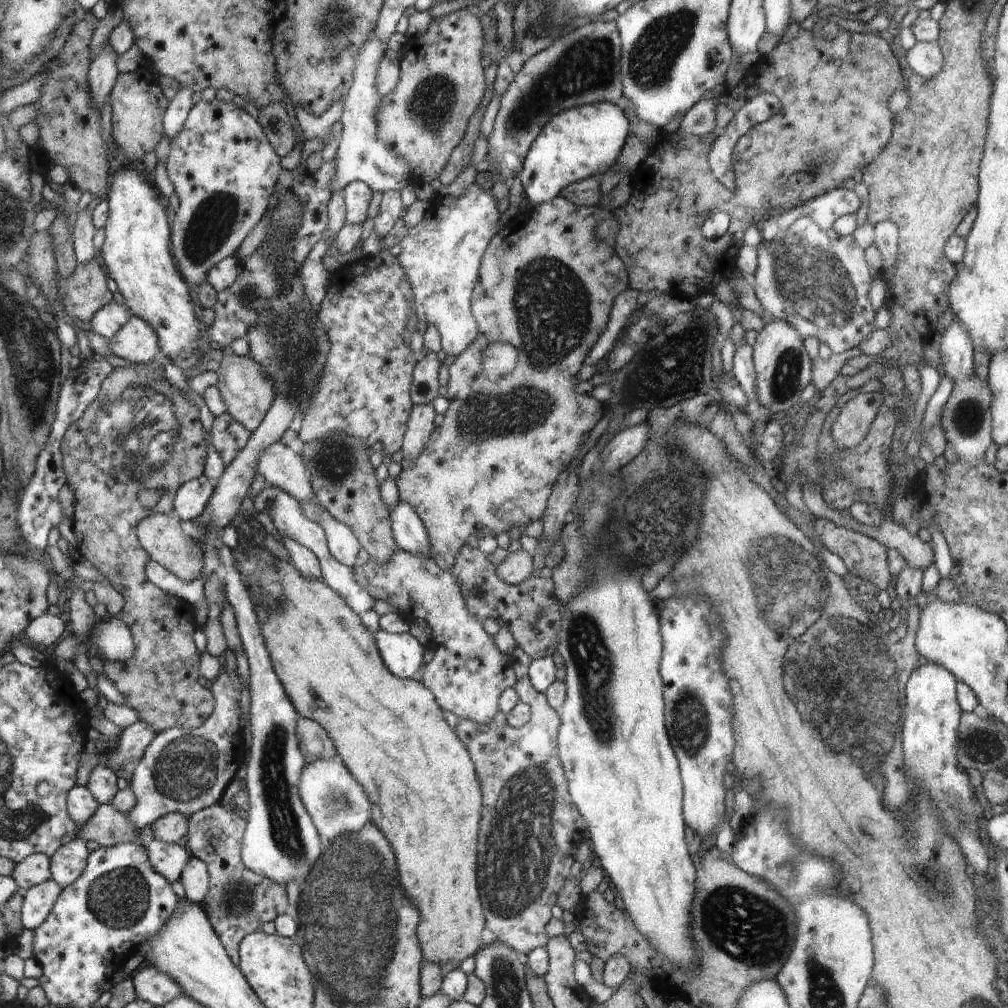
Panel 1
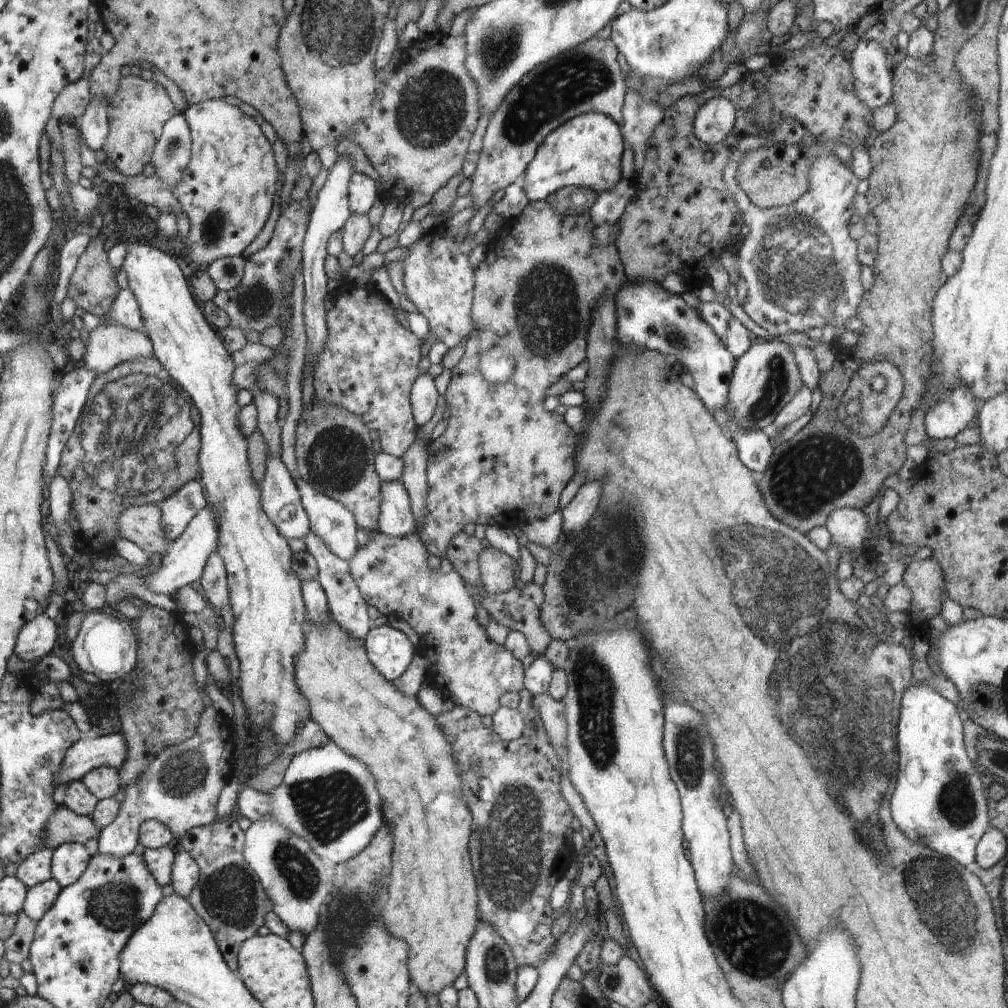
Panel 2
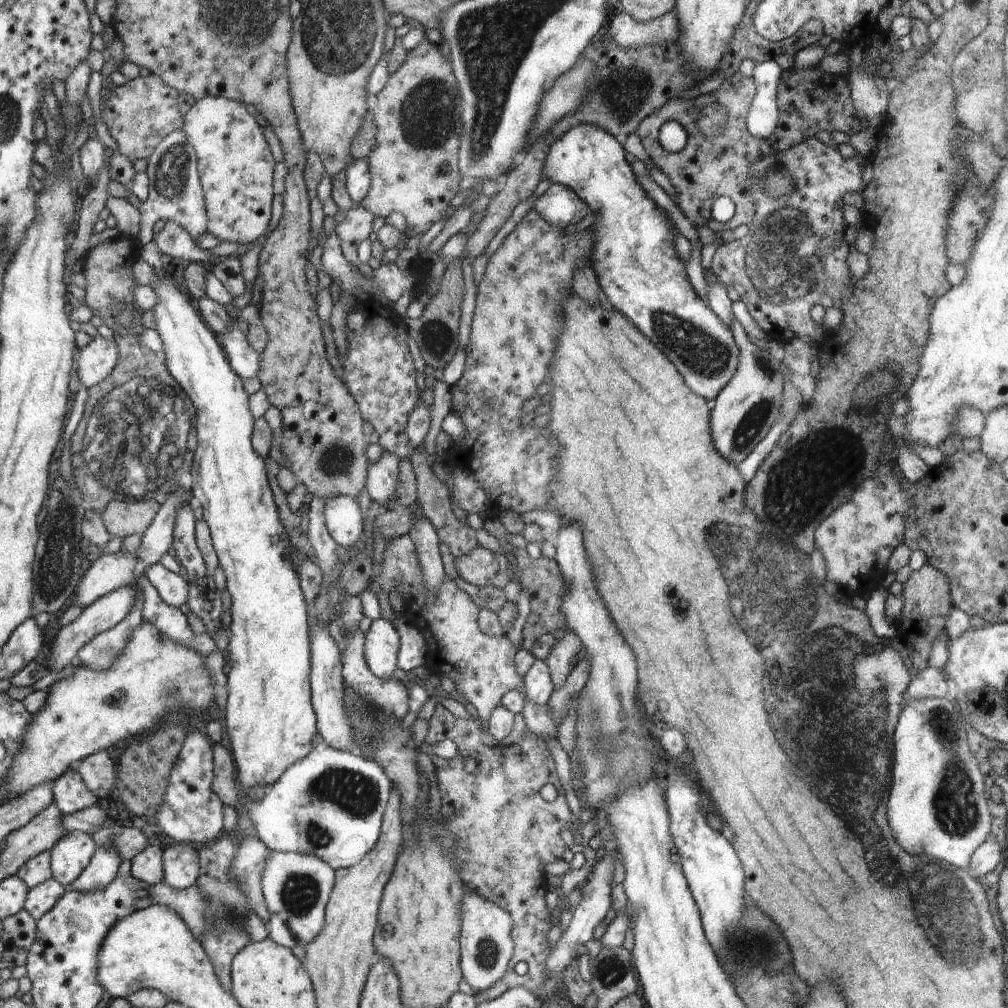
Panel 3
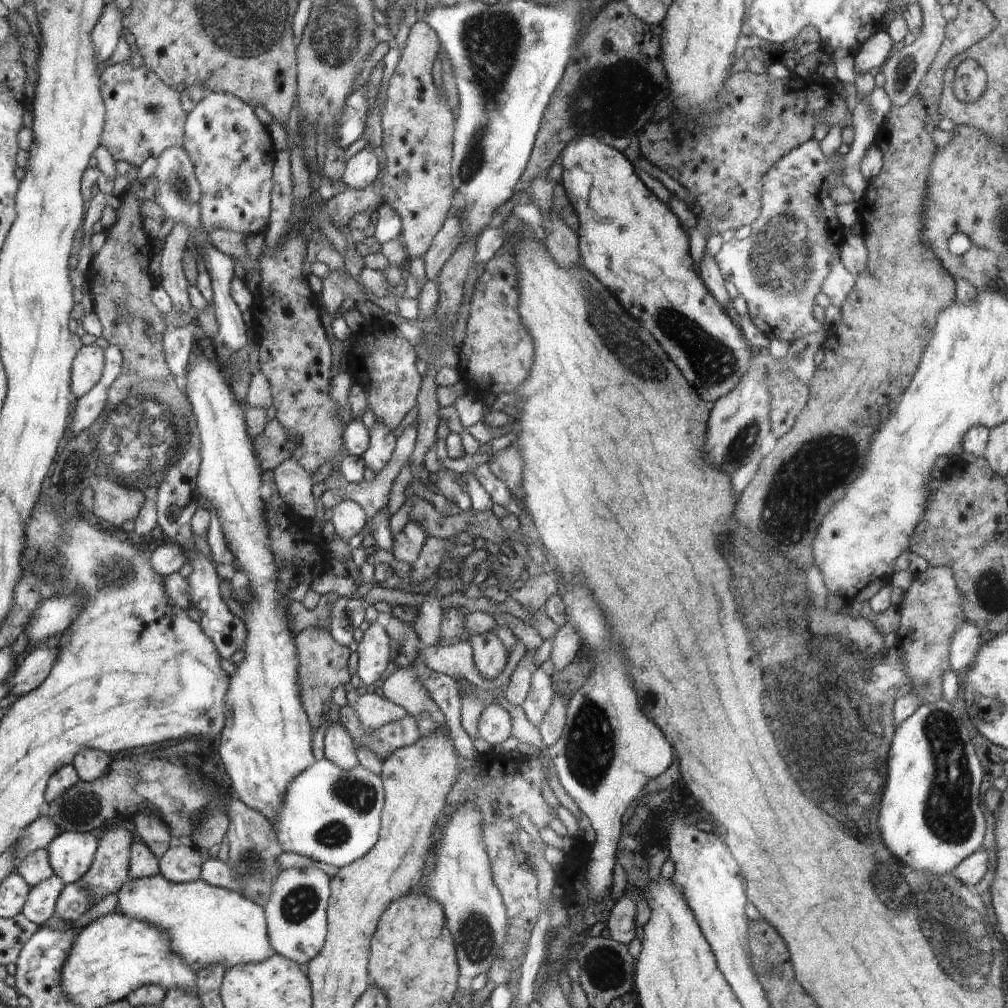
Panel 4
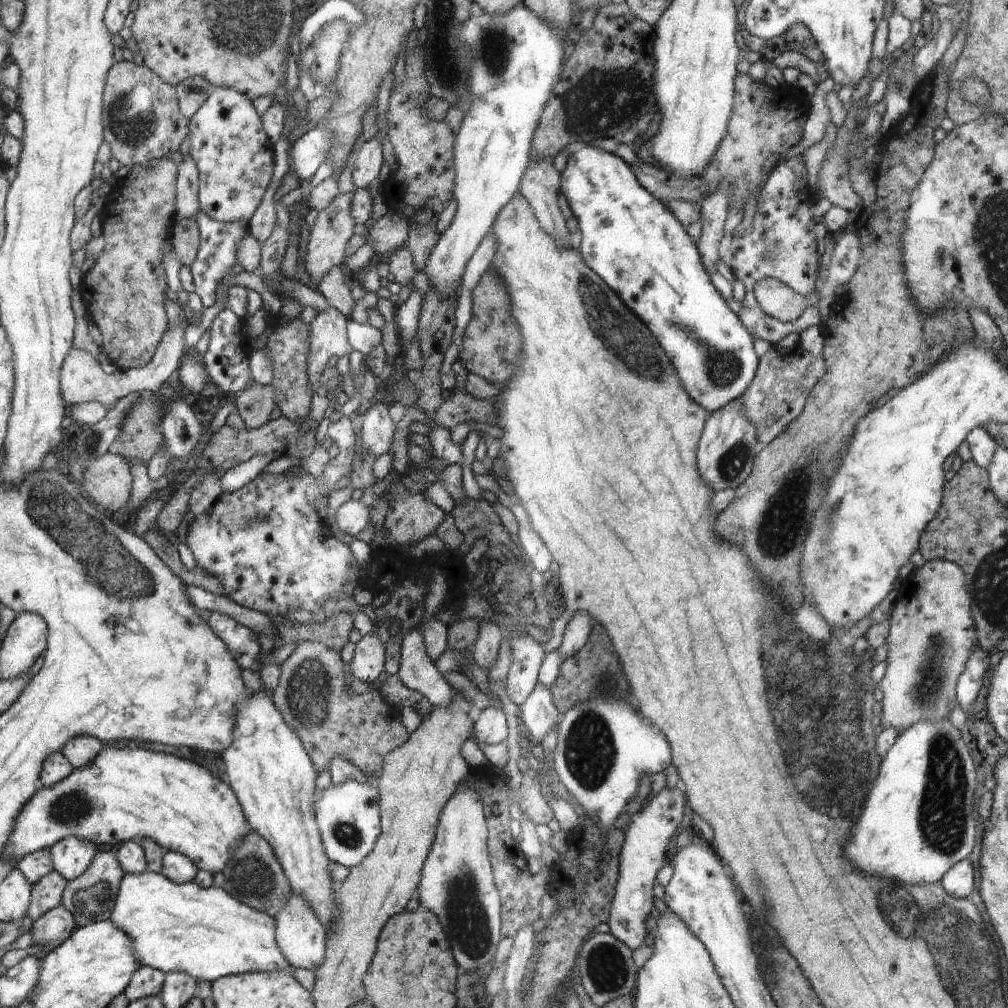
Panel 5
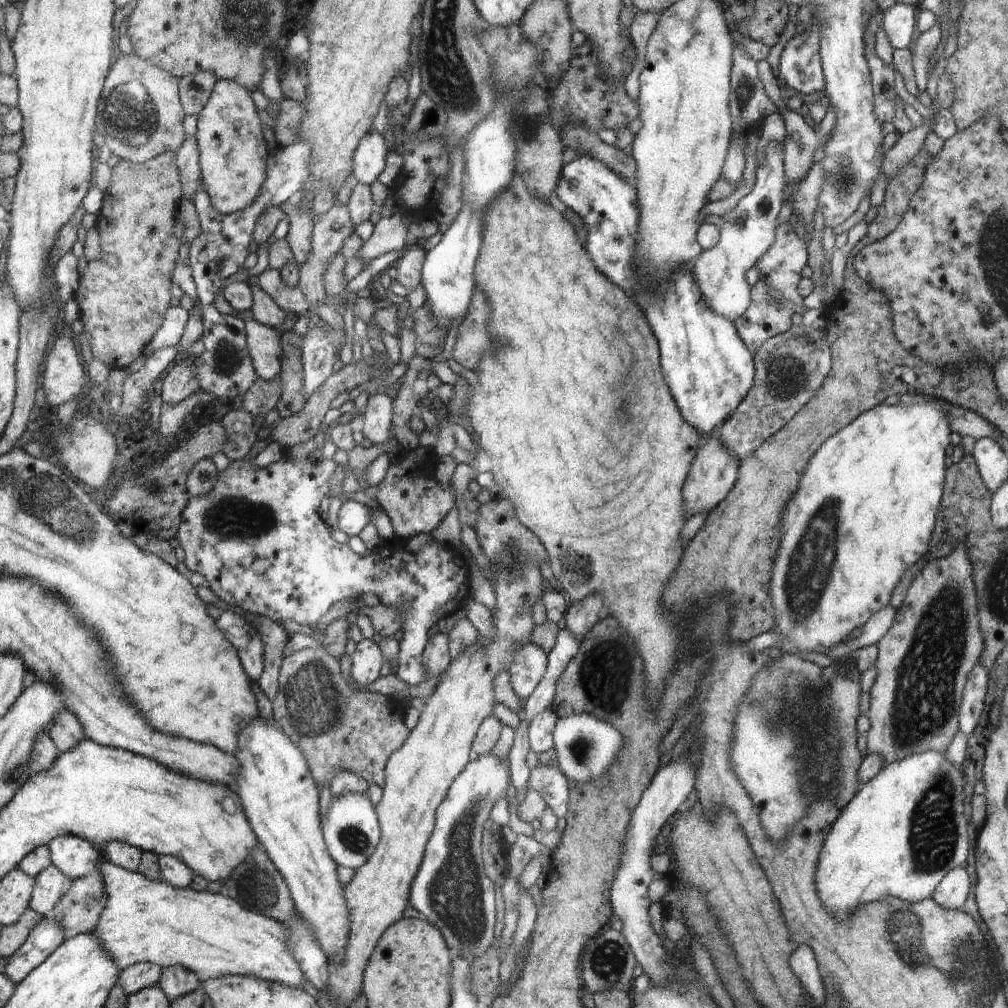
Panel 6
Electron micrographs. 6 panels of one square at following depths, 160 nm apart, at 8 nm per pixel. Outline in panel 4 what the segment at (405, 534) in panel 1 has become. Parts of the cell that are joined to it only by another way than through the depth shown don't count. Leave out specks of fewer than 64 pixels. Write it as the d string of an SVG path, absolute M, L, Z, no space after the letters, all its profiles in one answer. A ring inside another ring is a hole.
M376 421L369 430L369 443L361 456L365 466L376 474L394 454L394 433L384 423Z

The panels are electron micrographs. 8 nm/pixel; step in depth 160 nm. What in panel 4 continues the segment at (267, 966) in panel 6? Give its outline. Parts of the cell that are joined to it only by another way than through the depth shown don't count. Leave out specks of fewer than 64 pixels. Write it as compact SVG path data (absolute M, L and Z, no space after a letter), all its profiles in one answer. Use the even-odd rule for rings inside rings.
M158 872L154 876L129 879L117 896L121 913L158 927L169 938L172 950L180 954L197 974L200 969L212 965L223 966L227 971L238 965L258 964L275 953L267 931L266 910L232 888L215 887L202 878L194 882L173 883Z

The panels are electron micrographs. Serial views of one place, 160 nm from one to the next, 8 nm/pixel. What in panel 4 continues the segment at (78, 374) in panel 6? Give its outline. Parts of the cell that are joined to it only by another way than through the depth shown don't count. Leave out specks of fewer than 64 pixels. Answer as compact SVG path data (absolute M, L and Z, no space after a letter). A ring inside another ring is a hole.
M175 224L165 238L157 261L158 283L170 296L176 312L190 311L191 302L187 291L189 282L183 271L183 256L190 240L189 228ZM96 344L83 346L71 372L71 387L76 398L84 396L100 382L103 370L104 349Z

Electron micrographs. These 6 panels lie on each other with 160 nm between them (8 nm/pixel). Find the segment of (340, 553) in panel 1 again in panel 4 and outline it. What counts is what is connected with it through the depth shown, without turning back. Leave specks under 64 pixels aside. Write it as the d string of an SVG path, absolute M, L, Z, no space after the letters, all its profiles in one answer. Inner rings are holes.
M346 499L332 508L331 520L335 534L346 542L365 528L366 518L366 510L357 501Z

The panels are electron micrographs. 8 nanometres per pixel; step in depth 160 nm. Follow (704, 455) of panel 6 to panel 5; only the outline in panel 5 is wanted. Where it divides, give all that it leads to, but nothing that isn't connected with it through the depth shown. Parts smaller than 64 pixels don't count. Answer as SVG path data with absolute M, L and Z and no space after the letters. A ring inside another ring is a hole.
M736 399L709 414L698 444L698 471L715 493L724 488L740 486L750 474L755 461L753 446L757 441L756 427L747 419L743 403Z

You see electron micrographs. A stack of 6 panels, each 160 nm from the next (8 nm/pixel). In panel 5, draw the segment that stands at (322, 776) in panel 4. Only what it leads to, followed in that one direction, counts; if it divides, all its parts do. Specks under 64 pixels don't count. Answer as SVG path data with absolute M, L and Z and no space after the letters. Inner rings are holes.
M348 779L346 782L320 790L314 801L315 820L323 835L327 856L346 868L355 867L372 852L376 839L382 832L380 824L379 789L367 782Z

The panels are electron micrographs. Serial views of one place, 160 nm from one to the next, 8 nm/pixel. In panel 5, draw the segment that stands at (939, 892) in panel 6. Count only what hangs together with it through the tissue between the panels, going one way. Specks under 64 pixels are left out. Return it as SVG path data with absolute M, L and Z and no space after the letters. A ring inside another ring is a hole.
M968 859L958 861L948 872L939 880L942 888L951 897L956 899L968 899L976 887L976 871L972 868L972 863Z

